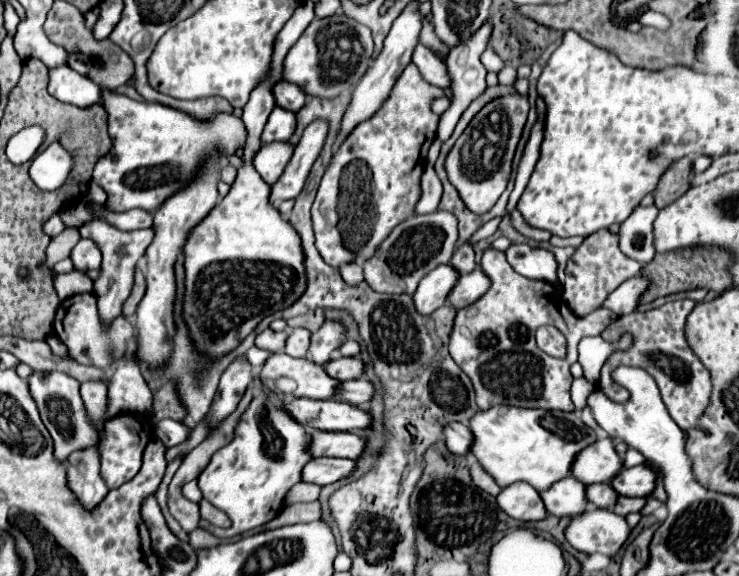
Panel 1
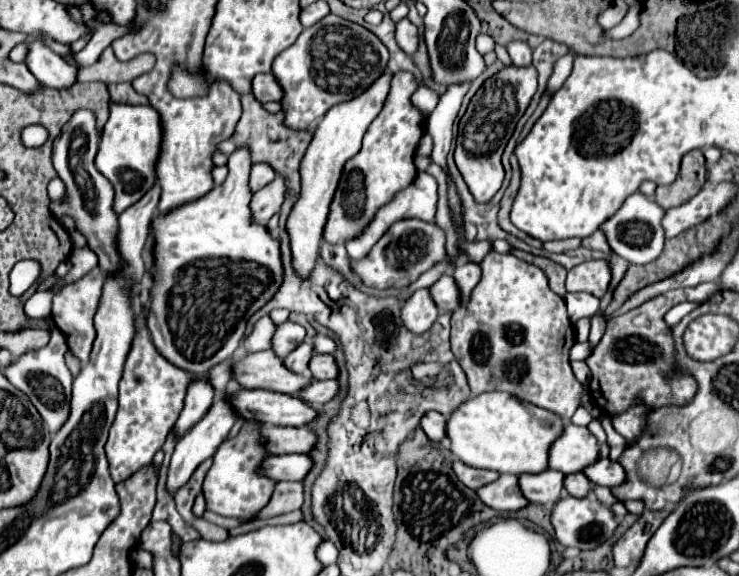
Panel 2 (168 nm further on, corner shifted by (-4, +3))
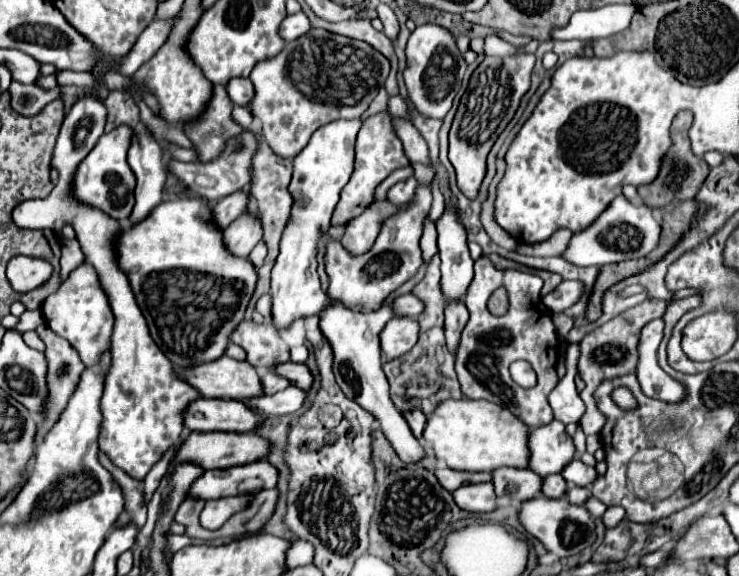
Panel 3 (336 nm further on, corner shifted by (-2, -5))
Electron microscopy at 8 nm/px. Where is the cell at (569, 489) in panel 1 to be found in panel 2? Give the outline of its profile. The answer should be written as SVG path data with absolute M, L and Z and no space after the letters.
M546 469L544 473L522 473L518 475L520 493L530 503L556 503L564 495L564 473Z

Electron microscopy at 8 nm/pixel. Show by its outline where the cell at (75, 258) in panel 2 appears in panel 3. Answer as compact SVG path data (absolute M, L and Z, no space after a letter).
M34 309L34 311L24 311L22 317L20 317L20 323L16 325L18 331L26 333L26 331L32 331L36 329L40 323L44 323L44 315L42 315L42 309Z

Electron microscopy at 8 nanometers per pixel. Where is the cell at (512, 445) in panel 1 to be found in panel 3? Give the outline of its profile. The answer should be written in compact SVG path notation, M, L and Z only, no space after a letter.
M444 401L430 417L424 429L426 441L434 445L434 453L450 469L458 471L496 471L500 467L526 469L530 463L530 429L524 421L490 401Z

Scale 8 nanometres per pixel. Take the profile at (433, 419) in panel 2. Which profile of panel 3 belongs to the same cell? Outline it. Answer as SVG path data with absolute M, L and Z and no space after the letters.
M414 409L414 411L410 411L410 413L404 413L404 419L408 421L408 425L410 425L414 437L420 439L422 433L424 433L424 427L426 427L426 415L424 415L422 411Z

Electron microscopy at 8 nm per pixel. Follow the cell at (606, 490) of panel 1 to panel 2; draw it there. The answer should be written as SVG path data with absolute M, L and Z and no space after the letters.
M570 473L564 477L564 491L572 497L586 497L592 489L592 483L584 473Z

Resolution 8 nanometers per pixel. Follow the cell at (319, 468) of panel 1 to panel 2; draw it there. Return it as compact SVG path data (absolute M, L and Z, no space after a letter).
M270 455L260 465L258 473L274 481L302 481L310 471L312 461L308 455Z

